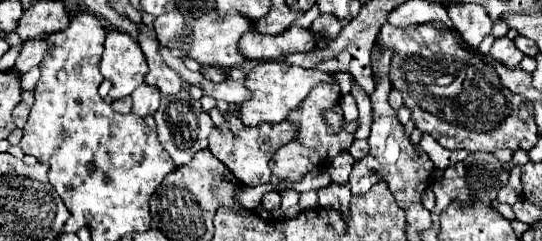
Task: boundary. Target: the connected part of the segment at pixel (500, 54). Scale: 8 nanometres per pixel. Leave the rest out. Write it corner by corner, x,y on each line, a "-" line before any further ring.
502,37
502,39
496,39
496,41
494,41
494,45
492,45
492,49
490,49
490,57
492,57
494,61
510,67
510,69
518,67
520,61
524,59
522,51
518,51
516,45
514,45
508,37

